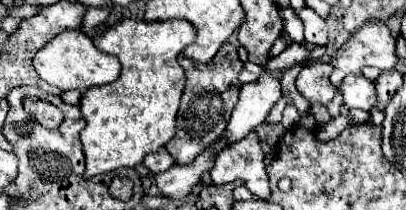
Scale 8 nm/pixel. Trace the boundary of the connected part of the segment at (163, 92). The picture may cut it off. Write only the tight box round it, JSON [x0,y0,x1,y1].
[80,19,196,177]

